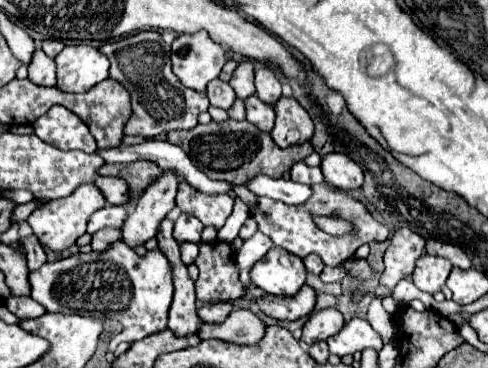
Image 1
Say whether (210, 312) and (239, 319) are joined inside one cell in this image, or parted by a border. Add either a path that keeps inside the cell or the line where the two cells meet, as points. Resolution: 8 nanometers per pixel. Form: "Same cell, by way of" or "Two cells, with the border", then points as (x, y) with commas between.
Two cells, with the border (204, 323), (223, 322), (223, 320), (225, 320), (225, 318), (229, 316), (229, 314), (235, 309), (236, 306)

